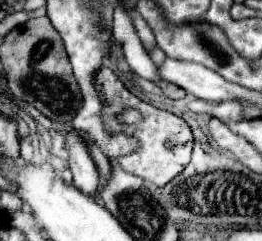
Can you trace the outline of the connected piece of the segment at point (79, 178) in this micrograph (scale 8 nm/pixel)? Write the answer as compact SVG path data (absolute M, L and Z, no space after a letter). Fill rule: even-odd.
M72 130L66 136L66 144L70 150L70 172L74 174L74 186L86 194L86 196L94 196L94 192L98 190L98 172L96 166L92 164L92 158L88 156L88 150L84 148L84 144L80 144L80 140L76 140L76 130Z

